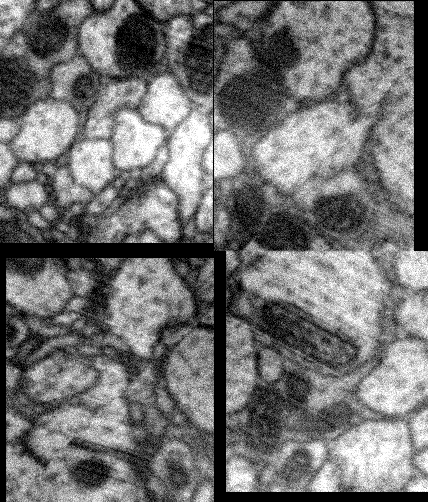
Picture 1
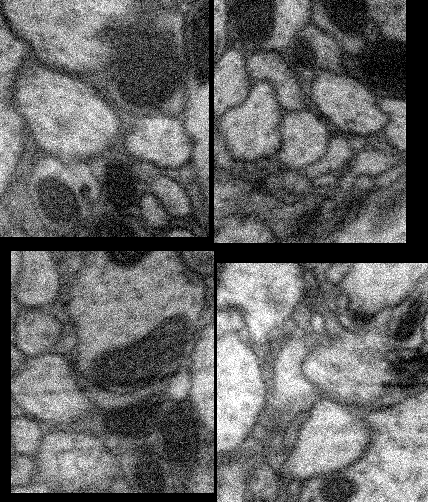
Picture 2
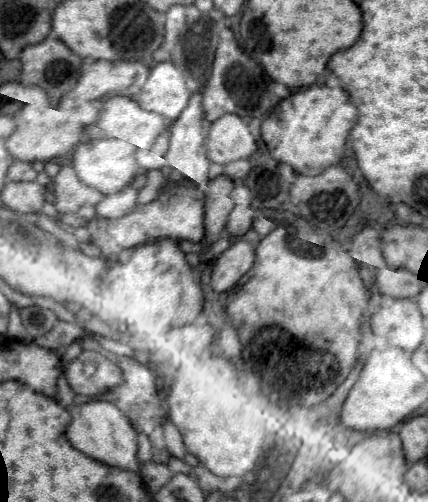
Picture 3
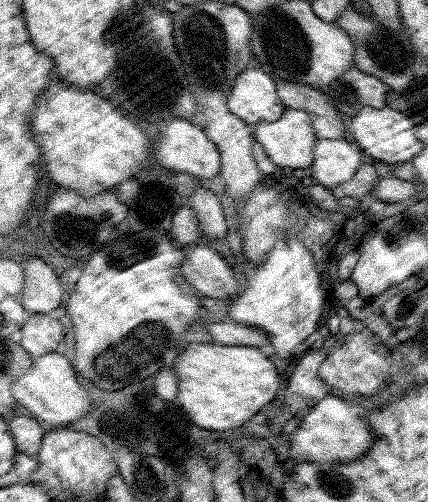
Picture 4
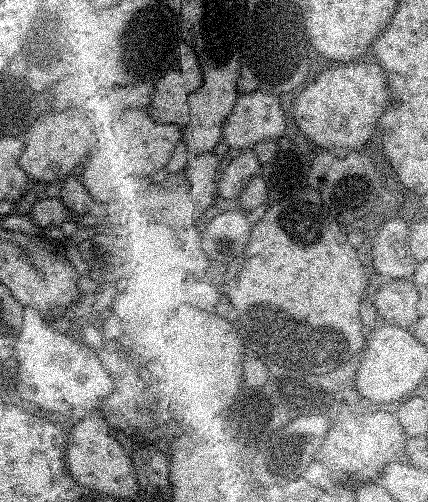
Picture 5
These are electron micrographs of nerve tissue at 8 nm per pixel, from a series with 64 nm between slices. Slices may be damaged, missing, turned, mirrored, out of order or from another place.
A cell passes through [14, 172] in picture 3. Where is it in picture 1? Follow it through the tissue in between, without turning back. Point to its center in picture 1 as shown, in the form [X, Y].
[25, 172]

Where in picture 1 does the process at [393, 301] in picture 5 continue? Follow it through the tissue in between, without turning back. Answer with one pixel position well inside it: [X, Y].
[423, 316]

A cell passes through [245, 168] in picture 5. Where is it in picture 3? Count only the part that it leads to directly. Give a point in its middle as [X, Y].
[240, 220]

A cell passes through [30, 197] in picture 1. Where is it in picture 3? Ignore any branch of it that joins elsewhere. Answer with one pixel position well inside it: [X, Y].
[25, 198]

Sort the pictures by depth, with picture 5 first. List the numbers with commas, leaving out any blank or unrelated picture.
5, 2, 4, 1, 3

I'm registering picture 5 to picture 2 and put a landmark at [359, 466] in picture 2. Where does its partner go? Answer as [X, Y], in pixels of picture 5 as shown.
[70, 482]

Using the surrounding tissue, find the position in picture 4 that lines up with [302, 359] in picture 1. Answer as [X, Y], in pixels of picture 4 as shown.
[138, 375]

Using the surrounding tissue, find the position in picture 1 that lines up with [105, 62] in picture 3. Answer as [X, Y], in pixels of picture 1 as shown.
[114, 77]

